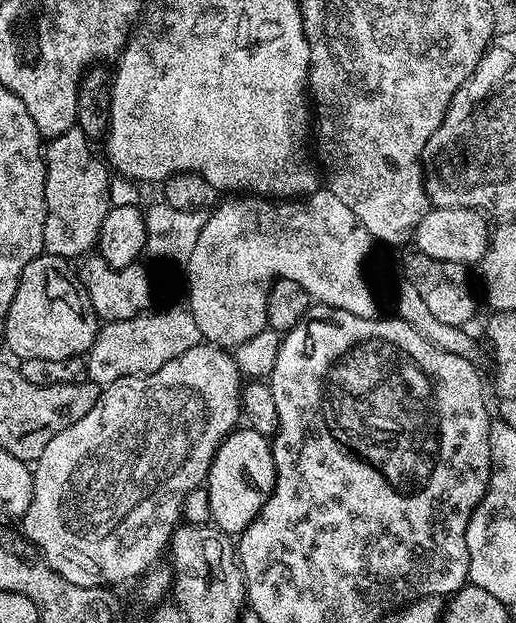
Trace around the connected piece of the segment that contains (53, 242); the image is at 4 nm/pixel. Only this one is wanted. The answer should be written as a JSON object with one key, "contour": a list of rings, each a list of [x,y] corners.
{"contour":[[[74,126],[44,145],[45,158],[45,252],[58,258],[92,253],[97,247],[109,201],[110,169],[104,159],[96,160],[89,149],[90,137]]]}

